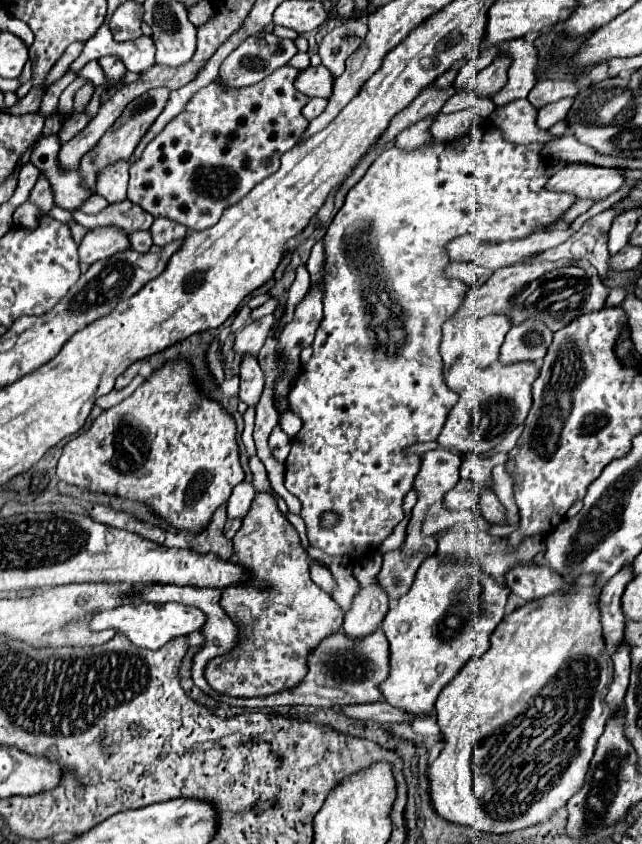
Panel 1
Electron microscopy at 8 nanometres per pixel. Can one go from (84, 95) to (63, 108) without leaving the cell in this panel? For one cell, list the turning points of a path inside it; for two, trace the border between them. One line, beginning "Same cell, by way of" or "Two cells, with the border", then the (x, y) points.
Two cells, with the border (76, 110), (74, 108), (74, 96), (77, 90), (81, 89), (85, 84), (90, 83)

